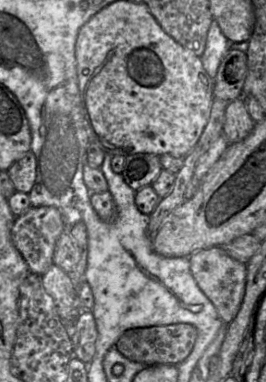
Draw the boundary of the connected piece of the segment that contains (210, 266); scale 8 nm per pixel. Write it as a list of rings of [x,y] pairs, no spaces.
[[[222,247],[199,250],[189,256],[189,267],[198,287],[211,301],[225,324],[229,324],[239,311],[246,282],[246,264],[227,255]]]

